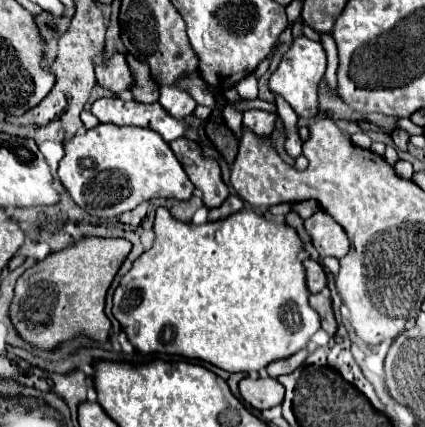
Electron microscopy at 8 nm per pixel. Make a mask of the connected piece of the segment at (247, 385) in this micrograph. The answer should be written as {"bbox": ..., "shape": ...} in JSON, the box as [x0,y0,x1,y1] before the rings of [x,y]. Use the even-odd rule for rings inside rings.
{"bbox":[240,376,284,410],"shape":[[[246,376],[240,380],[240,394],[256,410],[266,410],[266,408],[282,404],[284,386],[276,378],[270,378],[270,376],[268,378]]]}

